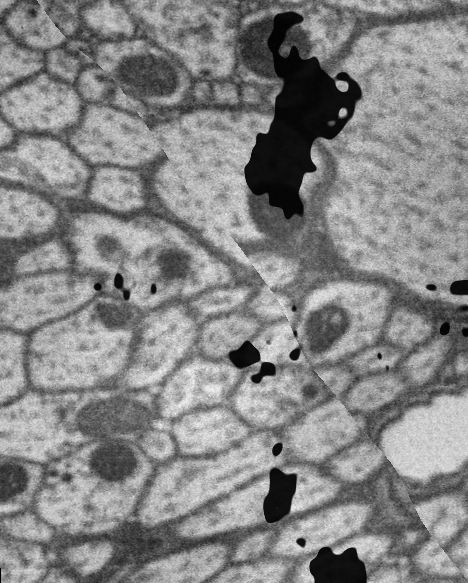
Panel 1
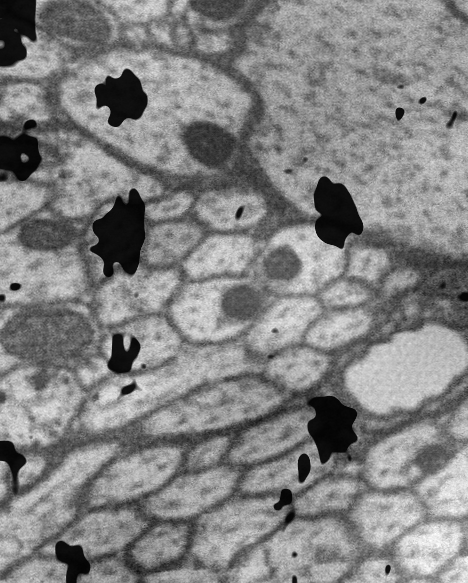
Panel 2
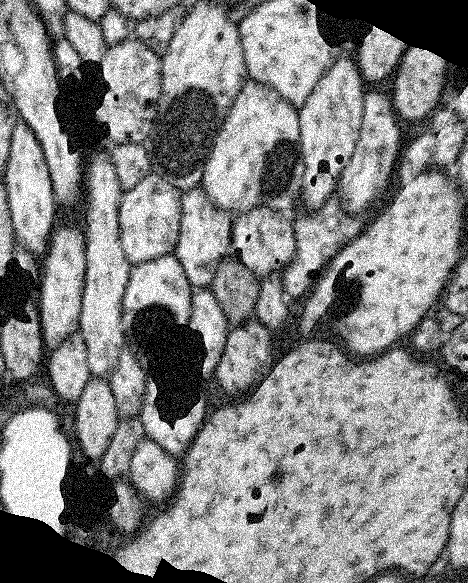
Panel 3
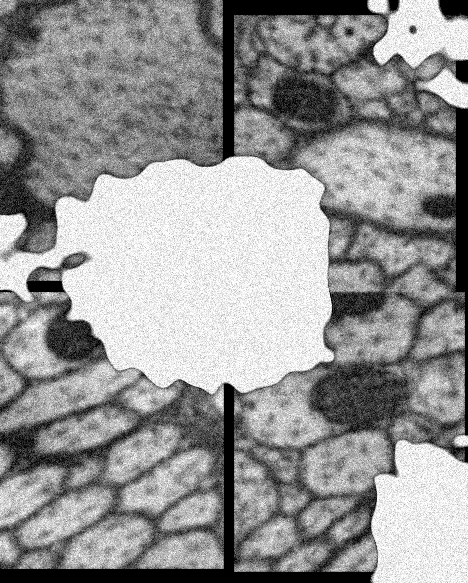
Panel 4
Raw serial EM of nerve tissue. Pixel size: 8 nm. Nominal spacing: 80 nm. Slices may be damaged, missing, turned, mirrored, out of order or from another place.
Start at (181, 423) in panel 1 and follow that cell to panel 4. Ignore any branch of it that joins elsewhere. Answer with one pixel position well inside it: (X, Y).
(445, 391)

